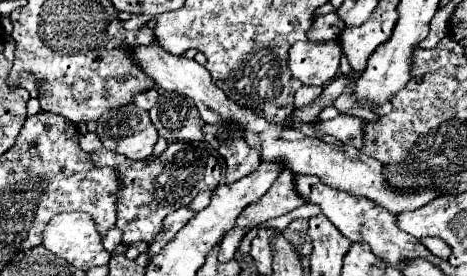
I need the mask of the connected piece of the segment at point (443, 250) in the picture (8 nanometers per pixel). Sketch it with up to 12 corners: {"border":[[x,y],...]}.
{"border":[[421,238],[435,256],[447,260],[451,254],[447,242],[439,238]]}

